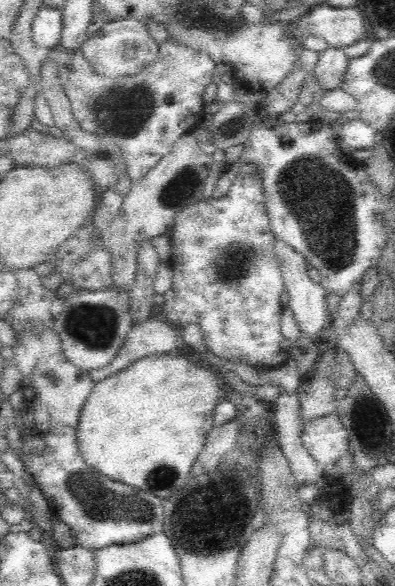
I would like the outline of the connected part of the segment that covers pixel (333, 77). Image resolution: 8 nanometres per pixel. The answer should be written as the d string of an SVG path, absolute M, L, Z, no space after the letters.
M326 48L313 70L314 78L322 91L339 87L349 64L349 58L340 48Z

